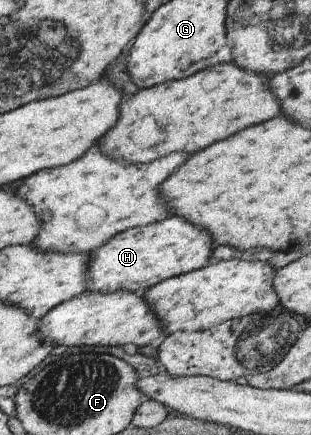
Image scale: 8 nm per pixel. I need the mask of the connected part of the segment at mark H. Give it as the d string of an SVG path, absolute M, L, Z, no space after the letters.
M168 215L160 221L118 232L103 246L88 252L85 289L90 293L141 294L158 282L204 267L211 257L212 247L207 232L176 216Z

